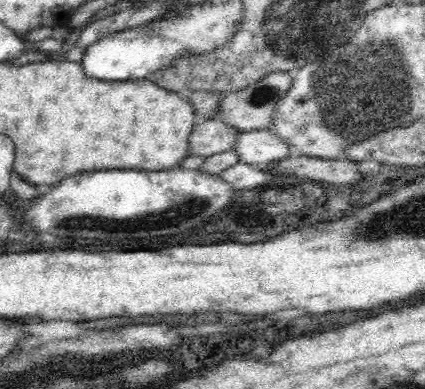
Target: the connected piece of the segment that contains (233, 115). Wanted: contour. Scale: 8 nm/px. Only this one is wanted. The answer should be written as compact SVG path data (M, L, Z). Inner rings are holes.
M276 71L267 74L251 85L247 85L242 90L226 94L223 102L221 102L221 110L217 120L223 120L227 125L242 130L243 133L259 129L272 130L271 114L275 112L275 107L283 100L282 98L287 94L287 91L291 90L294 76L292 72Z

